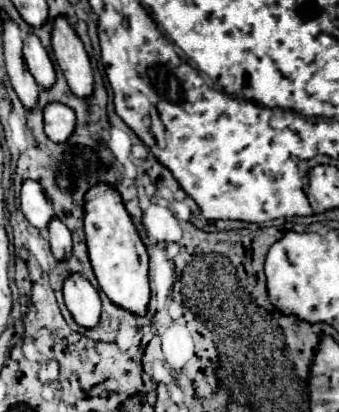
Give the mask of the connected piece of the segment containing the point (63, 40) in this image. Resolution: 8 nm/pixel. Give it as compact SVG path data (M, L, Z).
M66 17L54 19L54 31L52 31L52 49L56 55L56 61L68 81L70 91L84 99L90 97L94 91L94 75L90 67L88 53L78 39L76 31L68 23Z

